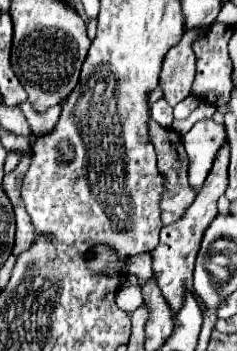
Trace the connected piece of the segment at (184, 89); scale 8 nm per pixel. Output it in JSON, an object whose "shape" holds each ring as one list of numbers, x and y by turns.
{"shape":[[203,29,188,30,182,36,180,44,170,48,164,58,158,86,162,88,164,100,170,106,176,106,190,94,190,86,196,76,196,56,190,44,203,35]]}

